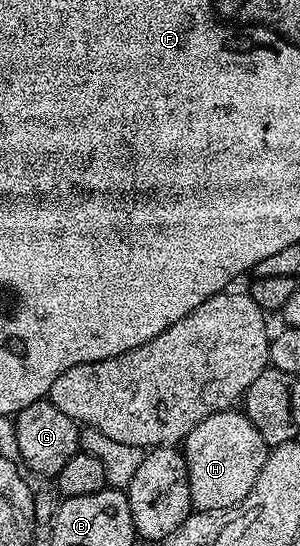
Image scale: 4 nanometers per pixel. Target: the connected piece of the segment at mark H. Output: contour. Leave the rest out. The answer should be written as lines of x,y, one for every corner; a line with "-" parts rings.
239,409
206,416
182,443
193,507
196,510
229,510
231,506
238,506
254,488
269,449
258,428
254,428

